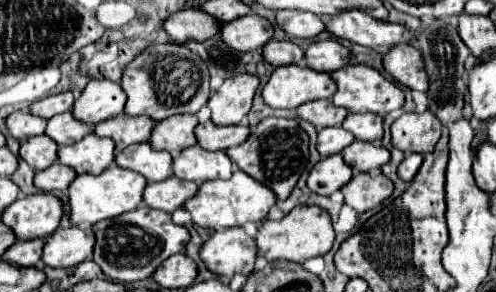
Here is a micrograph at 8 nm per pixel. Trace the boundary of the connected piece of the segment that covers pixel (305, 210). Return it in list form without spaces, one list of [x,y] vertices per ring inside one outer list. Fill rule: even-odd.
[[[300,205],[294,207],[280,221],[264,221],[264,225],[258,229],[256,245],[258,245],[258,255],[268,261],[286,259],[294,263],[304,263],[306,259],[328,253],[334,245],[334,239],[336,233],[332,229],[332,219],[328,211],[318,205]]]

